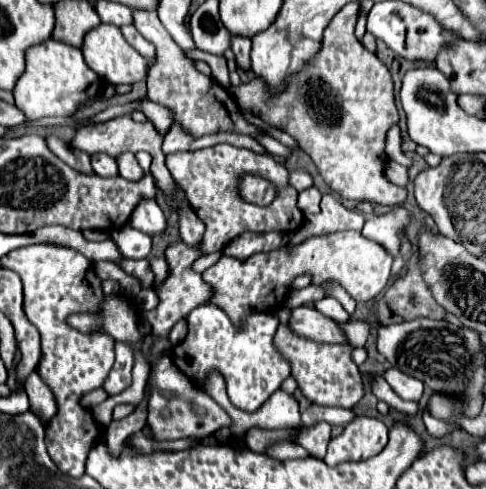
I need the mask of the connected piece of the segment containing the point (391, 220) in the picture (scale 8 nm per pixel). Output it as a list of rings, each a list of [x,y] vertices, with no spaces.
[[[396,207],[388,215],[368,219],[364,229],[362,229],[364,237],[376,239],[380,245],[388,247],[388,251],[392,251],[392,255],[396,255],[396,263],[392,267],[392,275],[400,275],[402,269],[404,269],[404,263],[402,263],[400,253],[398,253],[398,247],[400,247],[398,231],[406,229],[406,223],[408,223],[408,211],[404,207]]]

